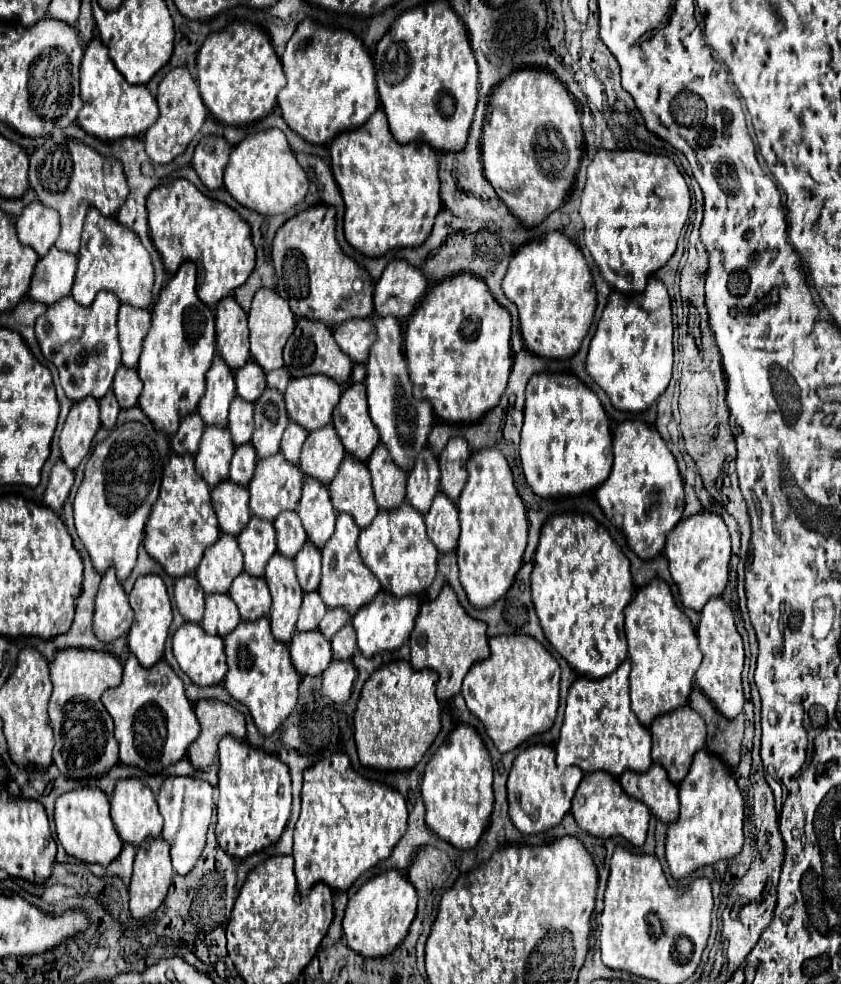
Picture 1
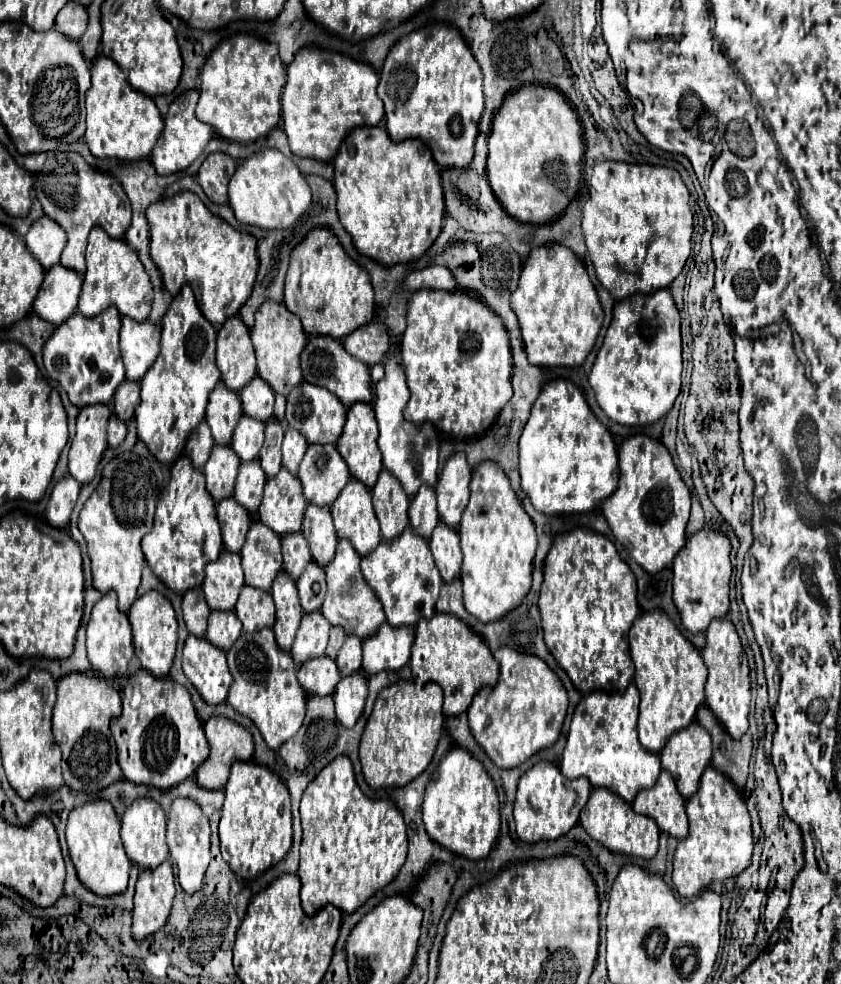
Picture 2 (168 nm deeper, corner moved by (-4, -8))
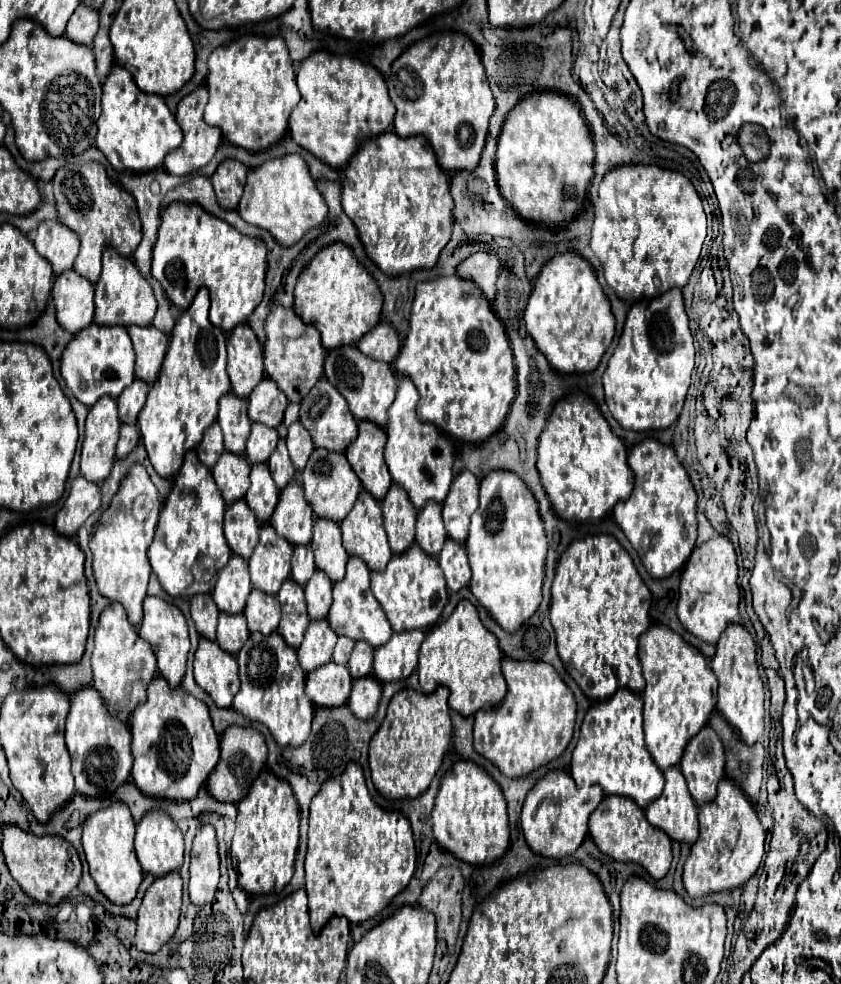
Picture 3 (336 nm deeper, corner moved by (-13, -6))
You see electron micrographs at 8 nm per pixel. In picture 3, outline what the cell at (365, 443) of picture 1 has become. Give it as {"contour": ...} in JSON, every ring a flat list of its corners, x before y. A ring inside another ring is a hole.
{"contour":[[362,421,358,423,358,437,346,449,346,457,360,477,362,487,376,497,376,501,384,499,384,493,390,489,392,479,388,467,384,463,384,445,386,445,386,431,376,423]]}

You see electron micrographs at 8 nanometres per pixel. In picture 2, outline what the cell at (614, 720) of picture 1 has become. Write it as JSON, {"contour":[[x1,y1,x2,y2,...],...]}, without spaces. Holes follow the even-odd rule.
{"contour":[[633,683,625,691,595,691,585,695,575,707,567,745,561,757,561,771,565,777,587,777,593,787,605,787,627,803,633,801,637,791,653,787,661,773,659,755,647,751,637,739,637,709,639,691]]}

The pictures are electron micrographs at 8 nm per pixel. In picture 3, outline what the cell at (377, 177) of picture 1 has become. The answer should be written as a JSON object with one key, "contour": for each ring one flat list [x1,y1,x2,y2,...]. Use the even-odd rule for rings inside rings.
{"contour":[[382,133,374,139,368,139,360,145,358,153,350,159,350,163,346,165,344,169,344,181,342,183,342,207,344,207,344,213,352,219,352,223,356,225,358,229,358,237,364,245,364,251,368,253,368,257,372,257,372,261,390,277,398,277,398,275,404,275,404,273,410,273,410,271,416,271,416,269,432,269,440,257,440,251,446,247,446,243,450,241,450,235,452,235,452,207,454,207,454,201,452,201,452,195,450,195,450,189,448,189,448,175,444,173,444,169,440,169,438,161,436,161,436,155,432,151,432,145,428,145,428,141,420,135,416,137,398,137,396,133]]}

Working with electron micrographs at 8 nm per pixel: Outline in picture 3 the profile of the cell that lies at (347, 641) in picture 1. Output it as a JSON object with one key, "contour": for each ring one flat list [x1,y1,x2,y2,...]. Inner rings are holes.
{"contour":[[358,641,348,663,348,669,354,679,368,677,372,673,372,657,374,657,374,647,368,645,366,641]]}

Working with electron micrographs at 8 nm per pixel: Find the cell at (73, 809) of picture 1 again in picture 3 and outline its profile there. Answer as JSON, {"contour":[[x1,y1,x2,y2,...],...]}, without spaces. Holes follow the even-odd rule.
{"contour":[[116,801,110,807,88,815,84,823,82,845,90,865,90,875,96,881,98,889,116,905,132,903,144,877,134,851,134,831,136,823,132,819,128,805,124,805,122,801]]}

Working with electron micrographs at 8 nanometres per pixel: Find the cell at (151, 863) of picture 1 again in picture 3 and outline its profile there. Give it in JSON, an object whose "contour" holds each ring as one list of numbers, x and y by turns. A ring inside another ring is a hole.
{"contour":[[168,873,164,877,158,877,146,891,140,911,138,911,138,929,136,929,136,949,142,953,158,953,162,945,166,945,174,931,178,929,178,917,180,917,180,905,182,905,182,879,178,873]]}

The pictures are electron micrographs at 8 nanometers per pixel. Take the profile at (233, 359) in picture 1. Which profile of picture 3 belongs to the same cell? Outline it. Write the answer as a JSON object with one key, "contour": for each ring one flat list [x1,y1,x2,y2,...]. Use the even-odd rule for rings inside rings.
{"contour":[[238,325,228,337,228,375,232,393,244,399,264,377,262,347,248,325]]}

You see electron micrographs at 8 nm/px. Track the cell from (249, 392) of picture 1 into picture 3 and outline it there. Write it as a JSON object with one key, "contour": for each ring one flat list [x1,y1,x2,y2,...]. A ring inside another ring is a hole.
{"contour":[[264,377,248,397,248,417,256,423,278,427,284,419,286,405,288,397,284,397,272,379]]}

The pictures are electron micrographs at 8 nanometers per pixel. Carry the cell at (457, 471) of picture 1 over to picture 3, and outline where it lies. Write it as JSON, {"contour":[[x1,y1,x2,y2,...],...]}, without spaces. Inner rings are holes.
{"contour":[[462,471,442,503,442,517,446,533,452,541,464,545,468,537,470,515,478,509,478,479,470,471]]}

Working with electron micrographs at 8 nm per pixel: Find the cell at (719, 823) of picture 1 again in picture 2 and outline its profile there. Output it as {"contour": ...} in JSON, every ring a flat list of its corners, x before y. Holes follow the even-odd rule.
{"contour":[[707,765,699,791,687,799,689,835,679,841,673,857,673,883,681,897,697,895,711,881,737,877,749,863,753,853,751,819,733,783,715,767]]}

